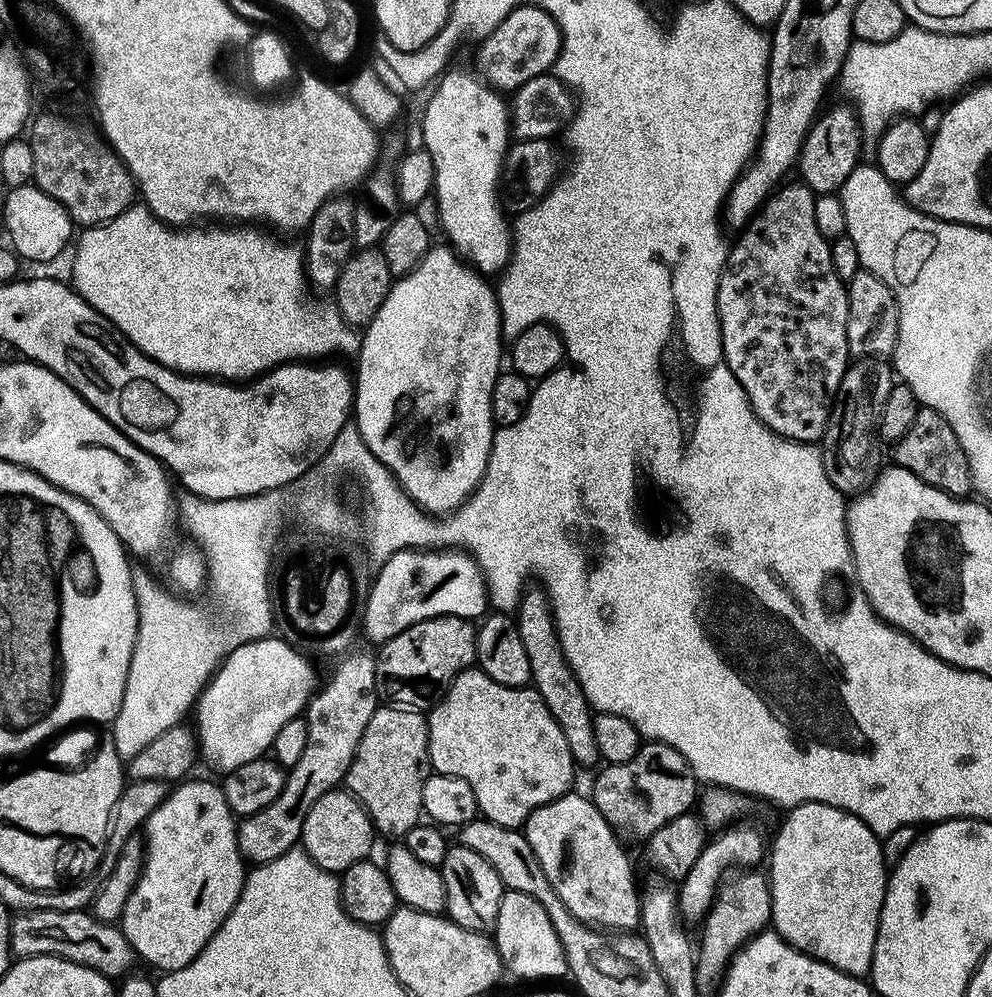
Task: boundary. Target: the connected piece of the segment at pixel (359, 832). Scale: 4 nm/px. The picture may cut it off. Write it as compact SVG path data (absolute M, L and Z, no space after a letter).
M333 790L322 794L314 806L306 814L306 822L302 822L302 834L300 835L300 844L307 854L317 864L322 866L322 870L333 874L341 874L356 862L362 862L369 859L373 854L372 843L378 840L378 833L372 826L372 819L368 817L368 811L360 805L352 793L347 790Z

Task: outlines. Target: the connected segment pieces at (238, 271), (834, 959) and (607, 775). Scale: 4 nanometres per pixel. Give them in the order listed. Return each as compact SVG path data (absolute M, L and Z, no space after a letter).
M133 206L118 214L107 224L88 226L83 229L80 241L75 241L76 257L72 260L71 287L94 310L98 310L117 328L129 342L138 350L142 350L152 360L157 360L162 366L183 372L189 376L219 378L229 382L247 382L257 376L263 376L271 368L289 362L320 362L325 358L340 358L336 356L355 357L360 351L361 333L347 324L340 316L340 311L331 303L319 304L308 297L310 285L304 271L303 251L296 245L279 244L272 236L256 226L169 226L160 220L147 206Z
M818 802L800 804L785 816L788 817L776 832L776 841L770 844L771 927L787 944L802 950L807 956L851 976L867 977L872 971L884 892L888 888L881 837L875 836L870 826L854 814Z
M657 740L641 743L638 754L634 754L630 762L605 765L602 770L594 782L592 792L590 791L590 799L602 818L606 818L608 825L621 837L649 838L672 819L691 813L698 800L698 781L686 758L682 758L682 754L674 750L674 746L666 746Z

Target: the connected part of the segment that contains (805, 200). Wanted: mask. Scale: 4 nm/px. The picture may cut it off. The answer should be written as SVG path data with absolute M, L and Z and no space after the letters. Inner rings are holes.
M795 183L773 191L737 235L741 236L731 245L718 282L716 309L720 315L724 361L734 378L738 378L755 416L770 431L788 440L816 442L828 429L832 401L850 363L846 338L848 289L845 281L834 274L830 242L818 234L814 223L817 193L803 183Z

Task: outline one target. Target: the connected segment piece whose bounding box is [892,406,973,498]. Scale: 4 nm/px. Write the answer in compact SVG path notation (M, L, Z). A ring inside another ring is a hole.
M917 407L914 423L900 440L895 441L892 452L895 467L910 470L922 482L934 486L951 496L967 497L973 491L972 467L962 450L962 442L954 438L954 430L950 430L950 422L938 414L938 410Z

